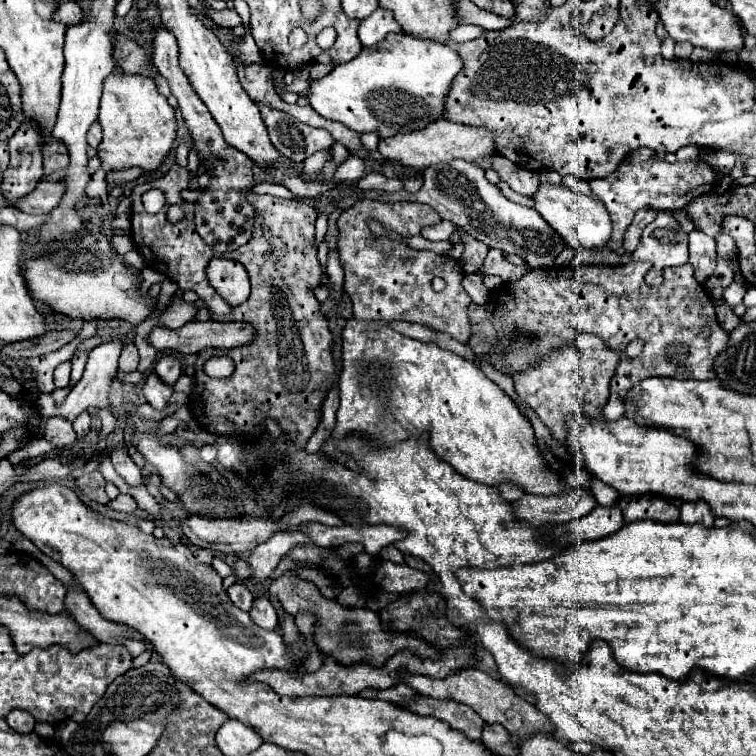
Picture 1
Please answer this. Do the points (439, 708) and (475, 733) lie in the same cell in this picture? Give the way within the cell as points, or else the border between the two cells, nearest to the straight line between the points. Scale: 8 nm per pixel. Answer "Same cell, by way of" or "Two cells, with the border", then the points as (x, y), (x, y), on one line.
Same cell, by way of (459, 721)

